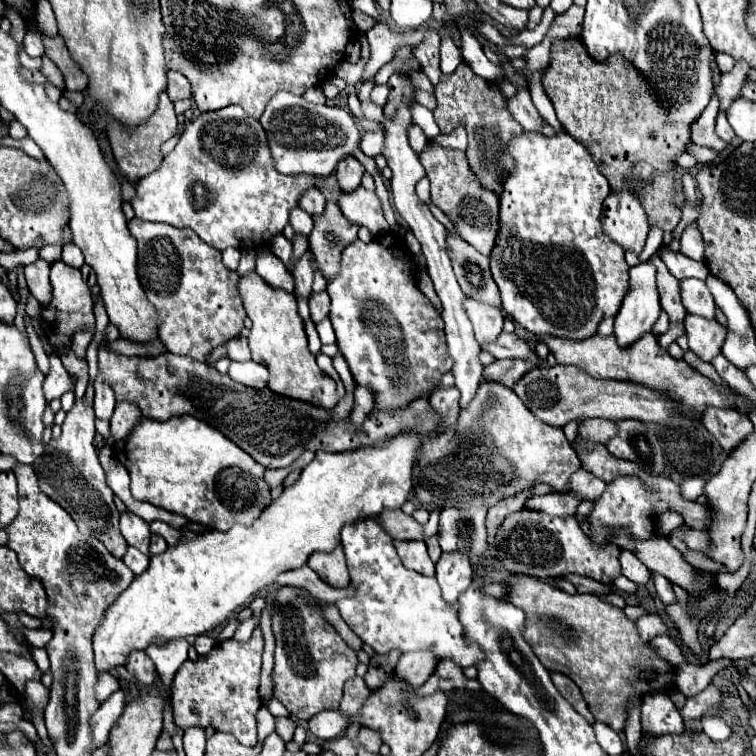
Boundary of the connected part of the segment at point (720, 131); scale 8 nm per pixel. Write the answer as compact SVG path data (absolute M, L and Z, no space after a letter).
M719 111L716 118L715 133L722 140L730 142L735 137L733 129L728 123L727 116L723 111Z

